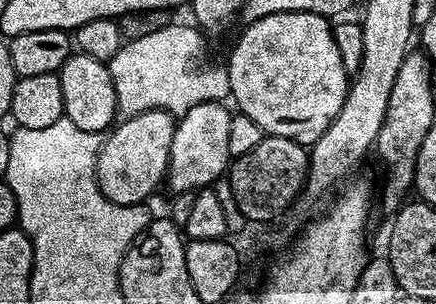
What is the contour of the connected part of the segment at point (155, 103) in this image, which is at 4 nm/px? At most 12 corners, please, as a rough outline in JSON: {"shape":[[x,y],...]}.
{"shape":[[162,25],[127,40],[110,60],[130,101],[184,115],[201,101],[230,97],[225,64],[198,70],[203,34]]}

